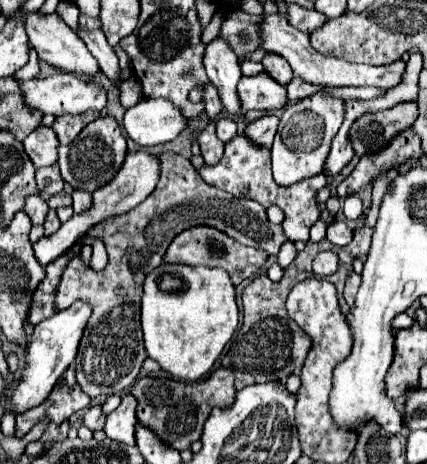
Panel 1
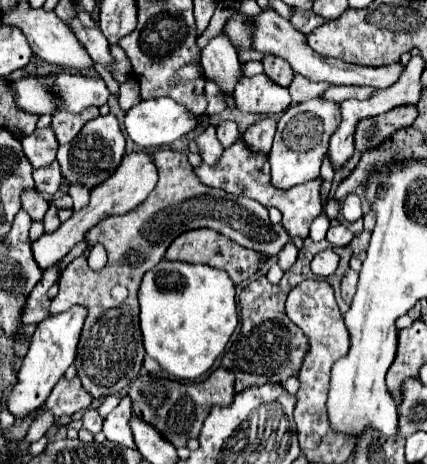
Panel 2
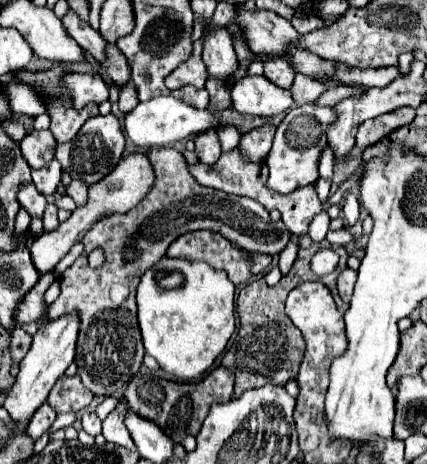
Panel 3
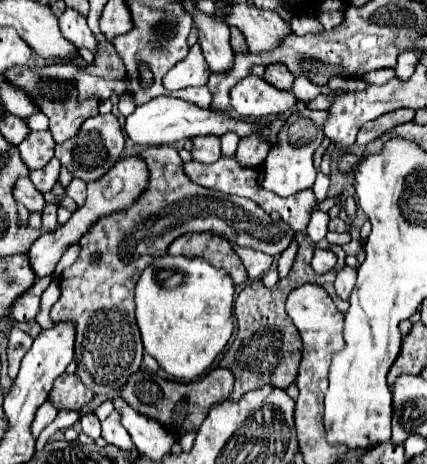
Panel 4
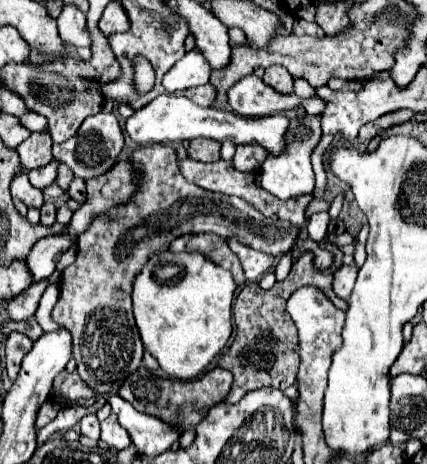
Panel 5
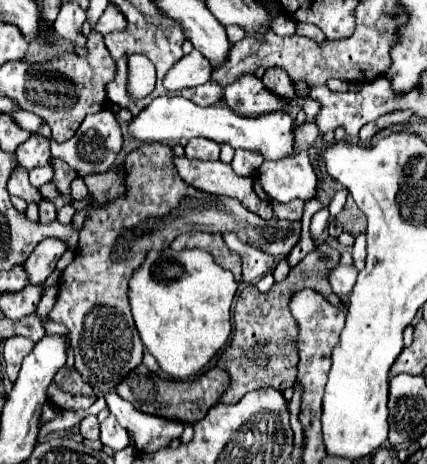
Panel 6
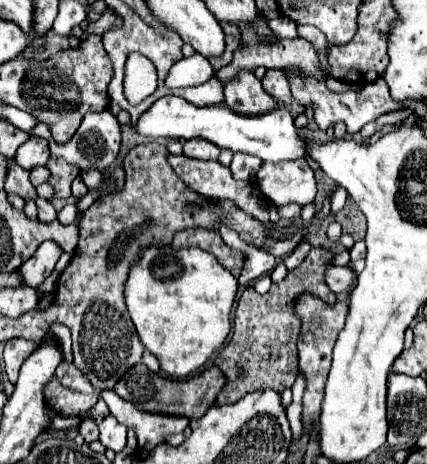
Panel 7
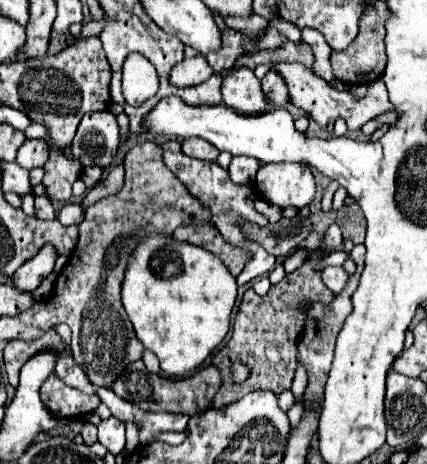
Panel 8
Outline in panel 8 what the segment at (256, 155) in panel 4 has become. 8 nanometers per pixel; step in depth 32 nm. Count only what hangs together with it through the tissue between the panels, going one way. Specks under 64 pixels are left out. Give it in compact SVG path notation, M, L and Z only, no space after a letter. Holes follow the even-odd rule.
M234 156L230 162L230 178L236 184L254 184L256 172L260 168L260 160L252 160L250 156Z

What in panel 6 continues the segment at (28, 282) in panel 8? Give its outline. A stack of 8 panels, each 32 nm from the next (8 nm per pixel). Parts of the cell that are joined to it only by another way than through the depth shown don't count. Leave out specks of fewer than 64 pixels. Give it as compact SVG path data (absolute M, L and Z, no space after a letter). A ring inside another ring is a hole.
M52 238L42 240L24 262L30 284L42 284L54 272L56 262L64 252L66 252L64 240L52 240Z

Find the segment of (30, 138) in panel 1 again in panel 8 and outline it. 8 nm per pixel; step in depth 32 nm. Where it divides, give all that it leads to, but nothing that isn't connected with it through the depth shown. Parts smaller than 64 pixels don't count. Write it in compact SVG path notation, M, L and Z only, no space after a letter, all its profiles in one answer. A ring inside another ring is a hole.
M26 140L18 148L16 162L22 168L32 170L32 168L38 168L38 166L44 166L46 160L48 160L48 156L50 156L50 148L48 148L46 140Z

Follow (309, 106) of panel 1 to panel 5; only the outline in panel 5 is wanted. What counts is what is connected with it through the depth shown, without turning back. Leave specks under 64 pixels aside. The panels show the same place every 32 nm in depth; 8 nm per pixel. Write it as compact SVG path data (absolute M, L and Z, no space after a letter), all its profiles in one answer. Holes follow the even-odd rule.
M304 112L304 118L298 118L298 116L290 118L288 132L284 132L284 140L288 140L288 148L284 148L280 156L268 156L260 166L260 176L262 176L260 184L264 186L264 190L268 190L270 194L282 200L288 200L300 194L310 194L314 190L314 170L312 170L310 156L312 156L312 150L318 146L320 138L322 138L320 114Z

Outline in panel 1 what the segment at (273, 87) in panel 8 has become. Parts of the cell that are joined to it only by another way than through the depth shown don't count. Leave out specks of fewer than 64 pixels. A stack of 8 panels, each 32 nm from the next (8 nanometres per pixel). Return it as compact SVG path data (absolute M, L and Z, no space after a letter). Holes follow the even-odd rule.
M270 52L270 54L266 54L262 64L264 64L264 70L280 84L288 84L294 78L292 68L288 68L288 62L282 56L276 56Z

